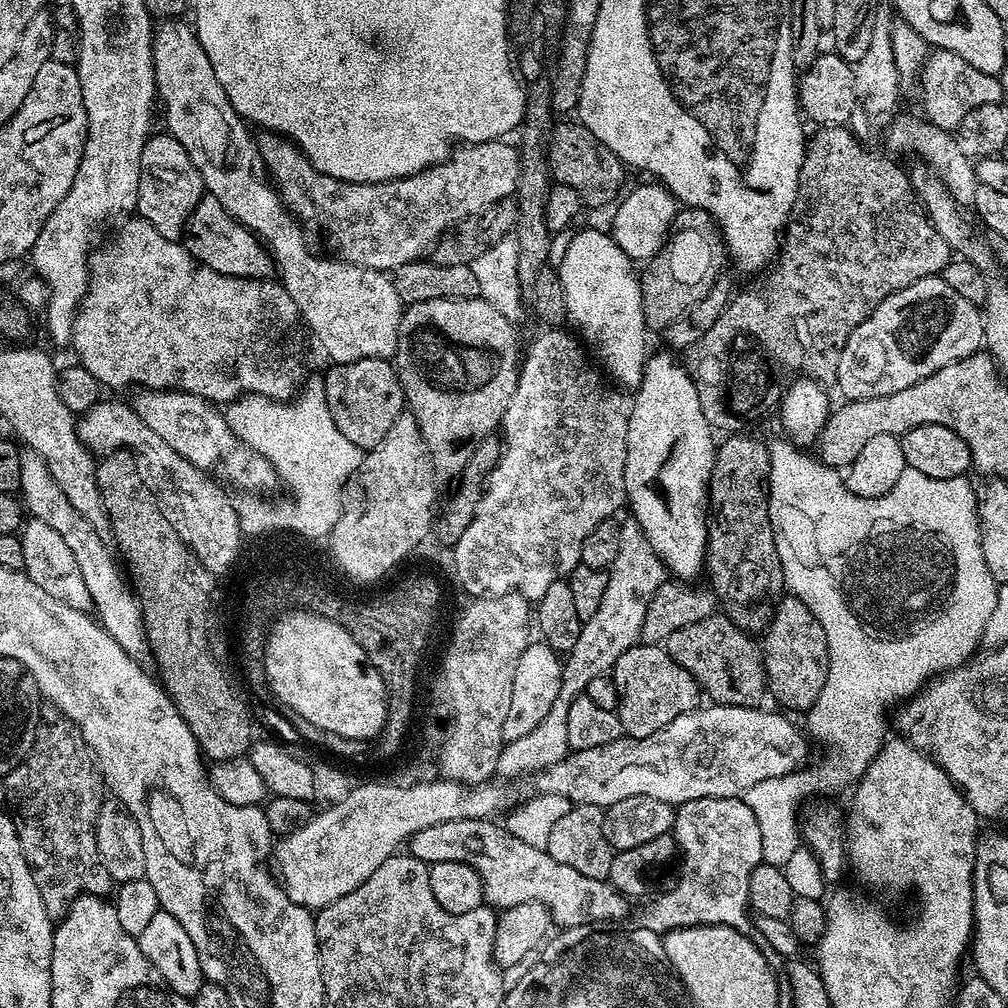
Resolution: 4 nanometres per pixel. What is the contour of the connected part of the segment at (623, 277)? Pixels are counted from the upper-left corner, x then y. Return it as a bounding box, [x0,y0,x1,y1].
[558,227,650,390]

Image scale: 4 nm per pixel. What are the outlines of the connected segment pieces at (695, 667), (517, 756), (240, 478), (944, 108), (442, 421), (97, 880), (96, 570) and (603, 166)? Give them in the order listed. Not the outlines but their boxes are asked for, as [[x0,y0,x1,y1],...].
[[662,614,766,708],[496,518,666,778],[134,390,273,484],[918,51,1005,130],[394,298,522,477],[2,727,114,922],[18,449,152,666],[548,123,626,209]]

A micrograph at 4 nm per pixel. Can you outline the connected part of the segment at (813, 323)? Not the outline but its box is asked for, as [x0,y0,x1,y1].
[728,127,954,386]

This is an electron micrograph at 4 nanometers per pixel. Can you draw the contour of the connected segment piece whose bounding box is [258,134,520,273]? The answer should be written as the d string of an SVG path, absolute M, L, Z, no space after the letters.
M272 134L261 136L264 137L259 137L258 140L260 158L281 202L287 206L289 212L309 233L317 232L324 239L329 253L348 264L373 268L375 272L387 273L412 260L421 259L449 228L466 218L479 216L499 200L509 199L515 193L520 177L520 153L517 145L507 144L509 141L504 138L457 147L441 164L401 180L387 180L381 184L351 184L319 172L295 144Z

